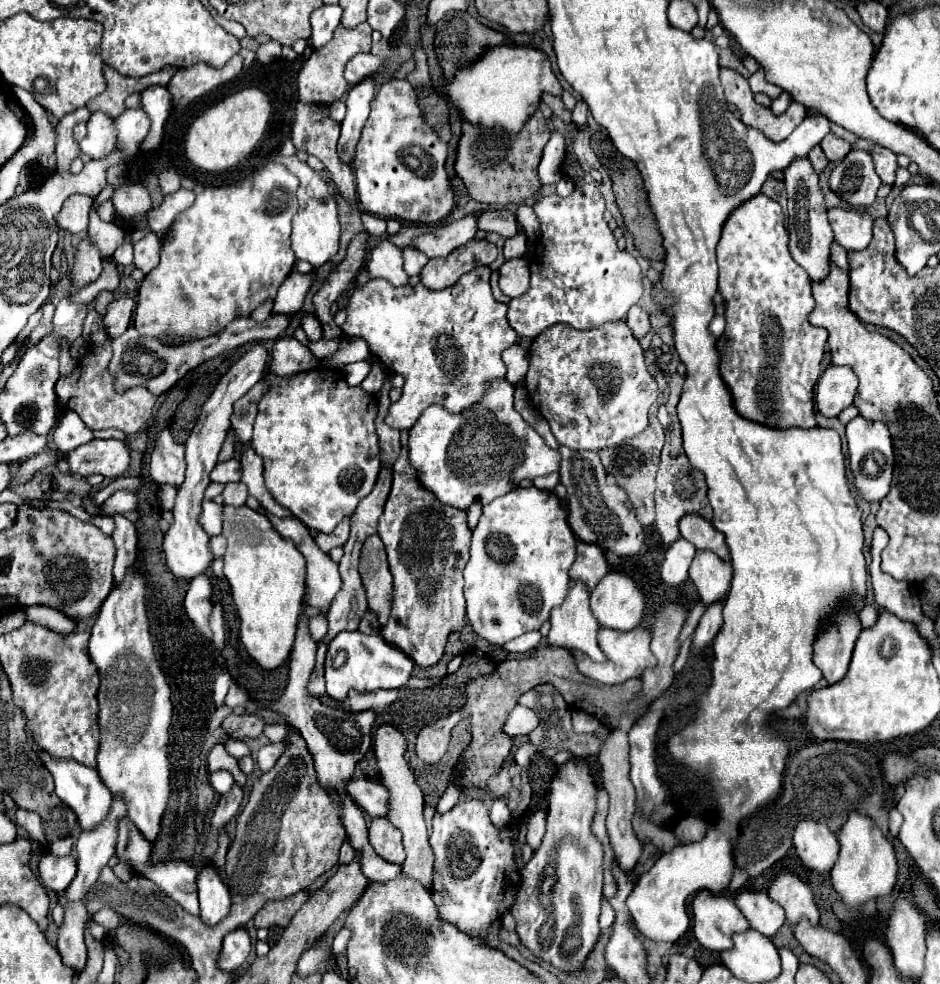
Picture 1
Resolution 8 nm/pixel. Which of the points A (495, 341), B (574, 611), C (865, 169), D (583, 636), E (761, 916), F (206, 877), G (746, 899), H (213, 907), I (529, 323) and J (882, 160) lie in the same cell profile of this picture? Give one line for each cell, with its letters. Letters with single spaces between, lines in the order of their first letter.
A
B D
C
E G
F H
I
J

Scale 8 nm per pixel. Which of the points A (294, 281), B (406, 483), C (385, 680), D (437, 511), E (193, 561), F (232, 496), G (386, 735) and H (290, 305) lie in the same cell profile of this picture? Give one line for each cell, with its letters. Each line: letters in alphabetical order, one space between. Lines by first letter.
A H
B D
C
E
F
G

